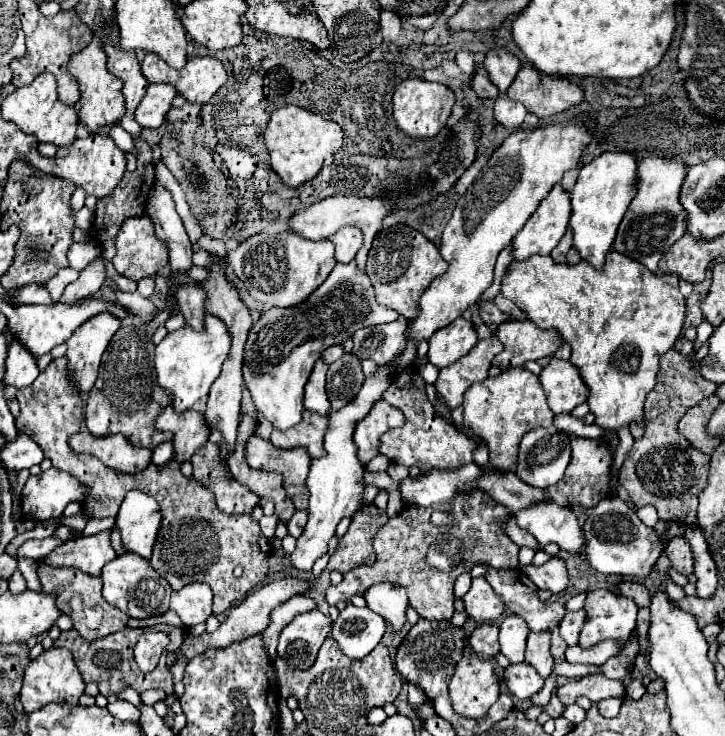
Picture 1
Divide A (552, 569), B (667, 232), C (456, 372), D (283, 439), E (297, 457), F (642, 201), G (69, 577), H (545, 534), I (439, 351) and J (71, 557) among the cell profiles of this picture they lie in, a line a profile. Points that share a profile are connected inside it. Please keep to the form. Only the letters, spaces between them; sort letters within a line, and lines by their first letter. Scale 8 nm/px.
A
B F
C
D
E
G
H
I
J

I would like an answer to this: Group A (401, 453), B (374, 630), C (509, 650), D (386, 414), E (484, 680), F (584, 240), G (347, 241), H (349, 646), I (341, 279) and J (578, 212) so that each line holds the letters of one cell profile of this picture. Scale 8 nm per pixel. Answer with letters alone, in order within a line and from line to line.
A
B H
C
D
E
F J
G
I

